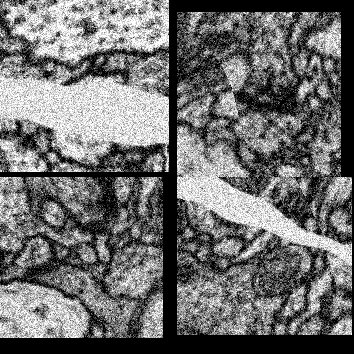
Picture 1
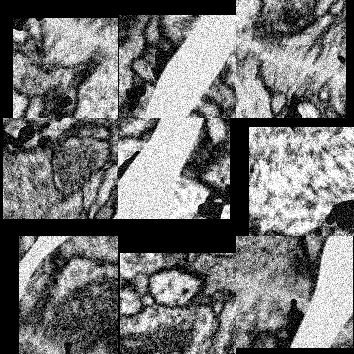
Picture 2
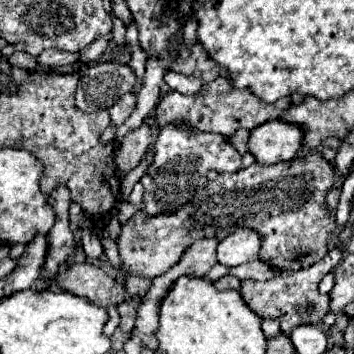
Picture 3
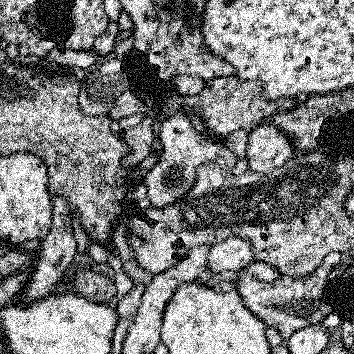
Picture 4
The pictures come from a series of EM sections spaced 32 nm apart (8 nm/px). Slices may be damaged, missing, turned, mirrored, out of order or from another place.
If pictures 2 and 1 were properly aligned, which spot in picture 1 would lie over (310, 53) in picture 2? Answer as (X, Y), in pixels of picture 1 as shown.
(306, 131)

